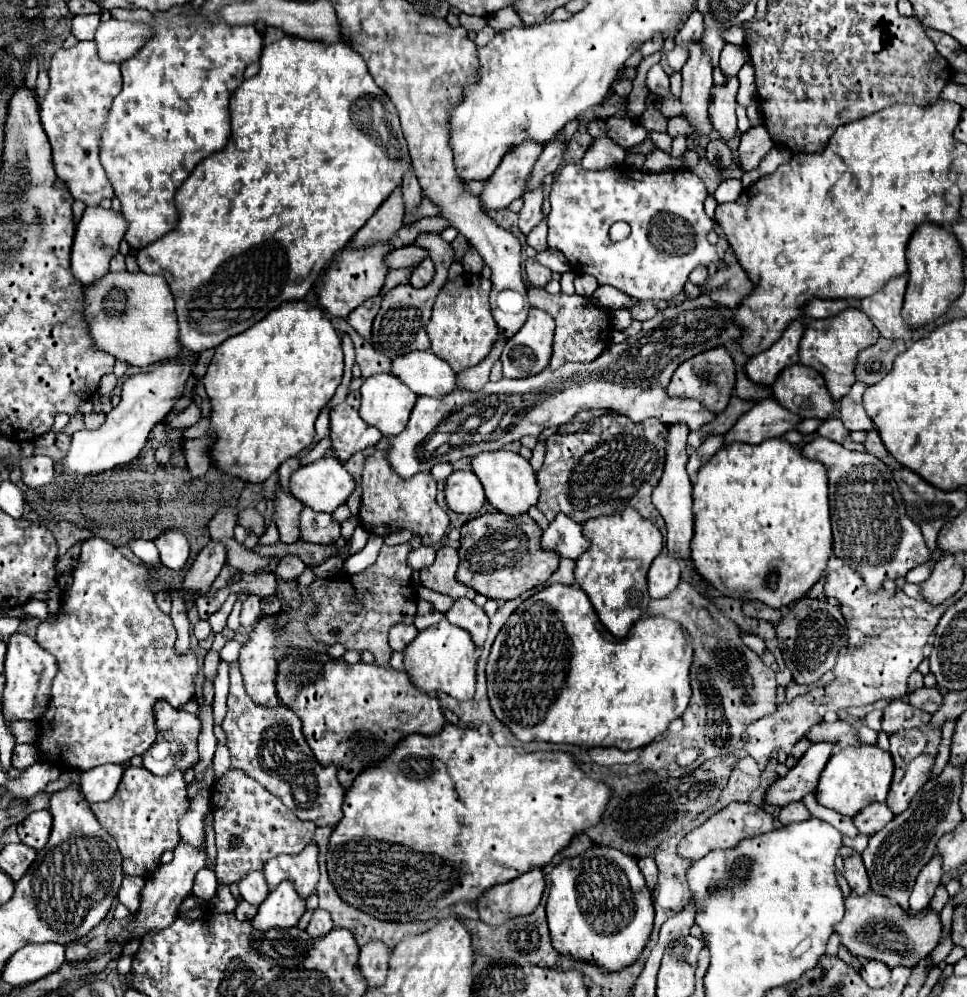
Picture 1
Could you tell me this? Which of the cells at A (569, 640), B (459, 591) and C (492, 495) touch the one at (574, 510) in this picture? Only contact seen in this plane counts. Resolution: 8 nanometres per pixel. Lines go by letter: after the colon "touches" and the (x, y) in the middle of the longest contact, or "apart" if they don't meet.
A: apart
B: apart
C: touches (538, 487)

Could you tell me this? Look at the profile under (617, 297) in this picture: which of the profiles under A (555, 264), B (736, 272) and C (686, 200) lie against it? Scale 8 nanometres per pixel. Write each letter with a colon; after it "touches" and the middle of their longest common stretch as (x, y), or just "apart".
A: apart
B: apart
C: touches (620, 291)

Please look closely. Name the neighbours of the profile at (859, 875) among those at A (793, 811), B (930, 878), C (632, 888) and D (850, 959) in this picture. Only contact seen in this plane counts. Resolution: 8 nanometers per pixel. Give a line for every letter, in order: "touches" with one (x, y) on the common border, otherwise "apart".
A: apart
B: apart
C: apart
D: apart

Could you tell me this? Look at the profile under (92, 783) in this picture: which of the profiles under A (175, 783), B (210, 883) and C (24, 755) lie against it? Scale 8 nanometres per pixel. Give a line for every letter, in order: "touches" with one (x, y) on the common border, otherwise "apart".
A: touches (114, 792)
B: apart
C: apart

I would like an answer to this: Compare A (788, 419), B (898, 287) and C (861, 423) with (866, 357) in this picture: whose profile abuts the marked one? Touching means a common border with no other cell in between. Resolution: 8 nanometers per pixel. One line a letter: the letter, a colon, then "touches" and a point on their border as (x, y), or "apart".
A: apart
B: touches (894, 339)
C: touches (862, 381)

